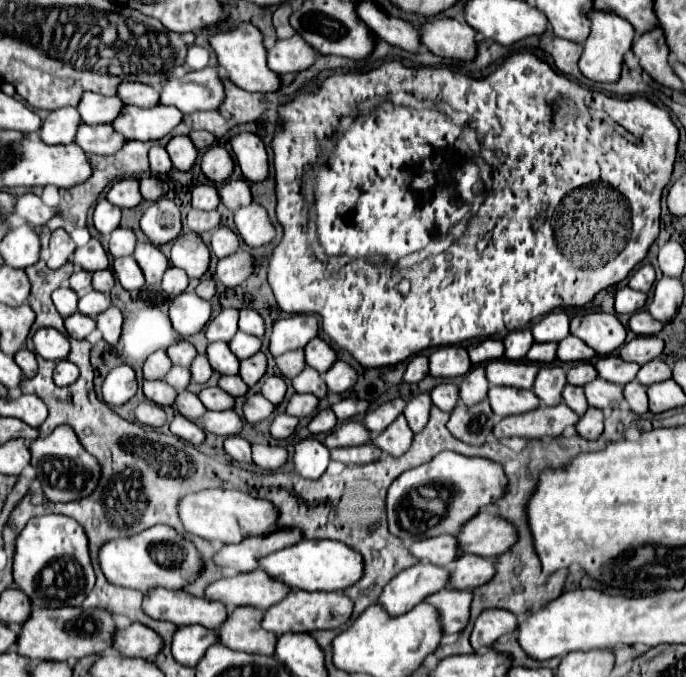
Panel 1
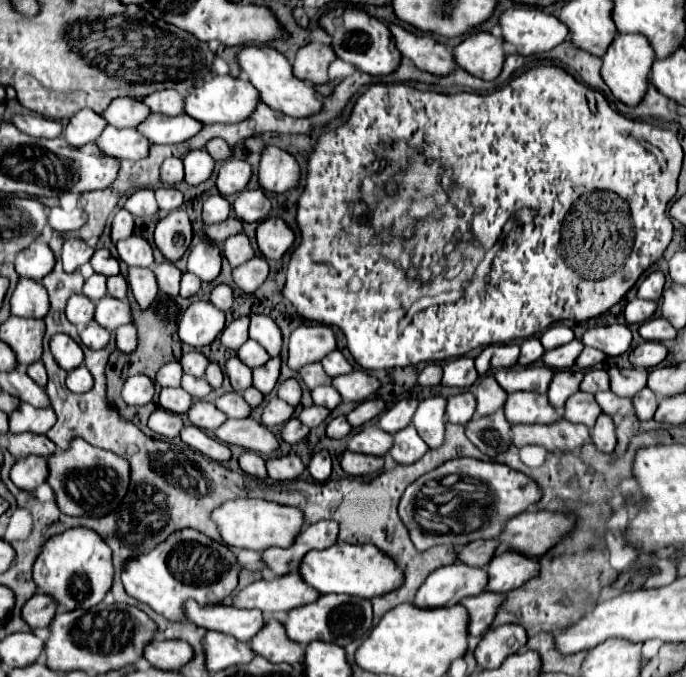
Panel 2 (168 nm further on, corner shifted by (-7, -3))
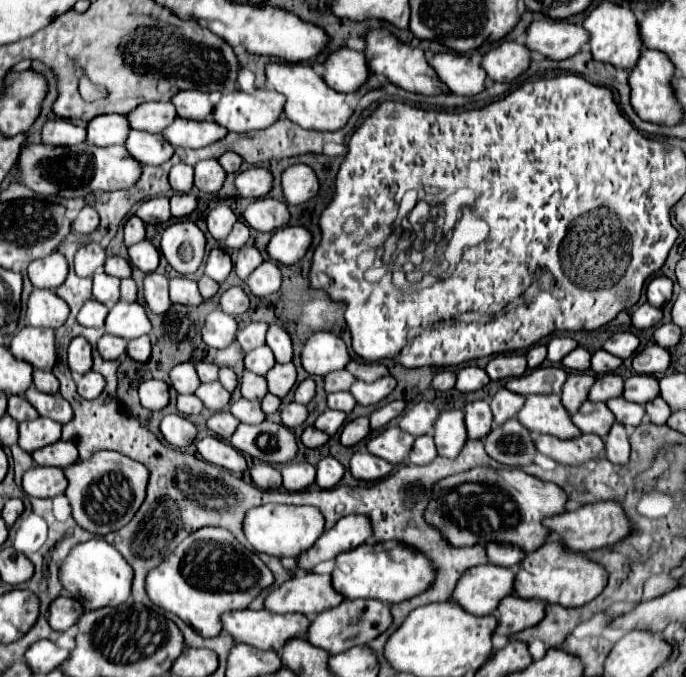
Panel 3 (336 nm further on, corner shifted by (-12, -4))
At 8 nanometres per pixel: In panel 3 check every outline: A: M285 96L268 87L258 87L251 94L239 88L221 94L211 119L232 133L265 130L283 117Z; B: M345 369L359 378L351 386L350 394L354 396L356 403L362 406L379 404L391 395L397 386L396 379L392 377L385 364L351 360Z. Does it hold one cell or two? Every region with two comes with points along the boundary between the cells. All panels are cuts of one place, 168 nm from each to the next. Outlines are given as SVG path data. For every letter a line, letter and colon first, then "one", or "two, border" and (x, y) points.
A: one
B: two, border (390, 375), (381, 376), (371, 382), (359, 379)

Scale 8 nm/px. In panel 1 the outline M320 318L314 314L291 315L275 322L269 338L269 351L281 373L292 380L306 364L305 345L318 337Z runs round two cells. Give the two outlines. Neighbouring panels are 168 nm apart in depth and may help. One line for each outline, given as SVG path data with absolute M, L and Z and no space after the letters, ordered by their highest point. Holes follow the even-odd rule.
M314 314L291 315L275 322L269 338L269 351L274 357L285 352L304 349L309 341L318 337L320 318Z
M304 349L285 352L282 356L275 357L275 361L281 377L285 376L290 380L301 374L307 366Z

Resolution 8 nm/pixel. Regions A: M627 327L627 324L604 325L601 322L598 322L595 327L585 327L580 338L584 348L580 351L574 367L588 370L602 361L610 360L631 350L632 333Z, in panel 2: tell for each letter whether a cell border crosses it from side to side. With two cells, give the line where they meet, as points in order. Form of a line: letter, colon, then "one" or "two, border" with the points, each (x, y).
A: two, border (584, 347), (593, 346), (598, 348), (607, 358)

